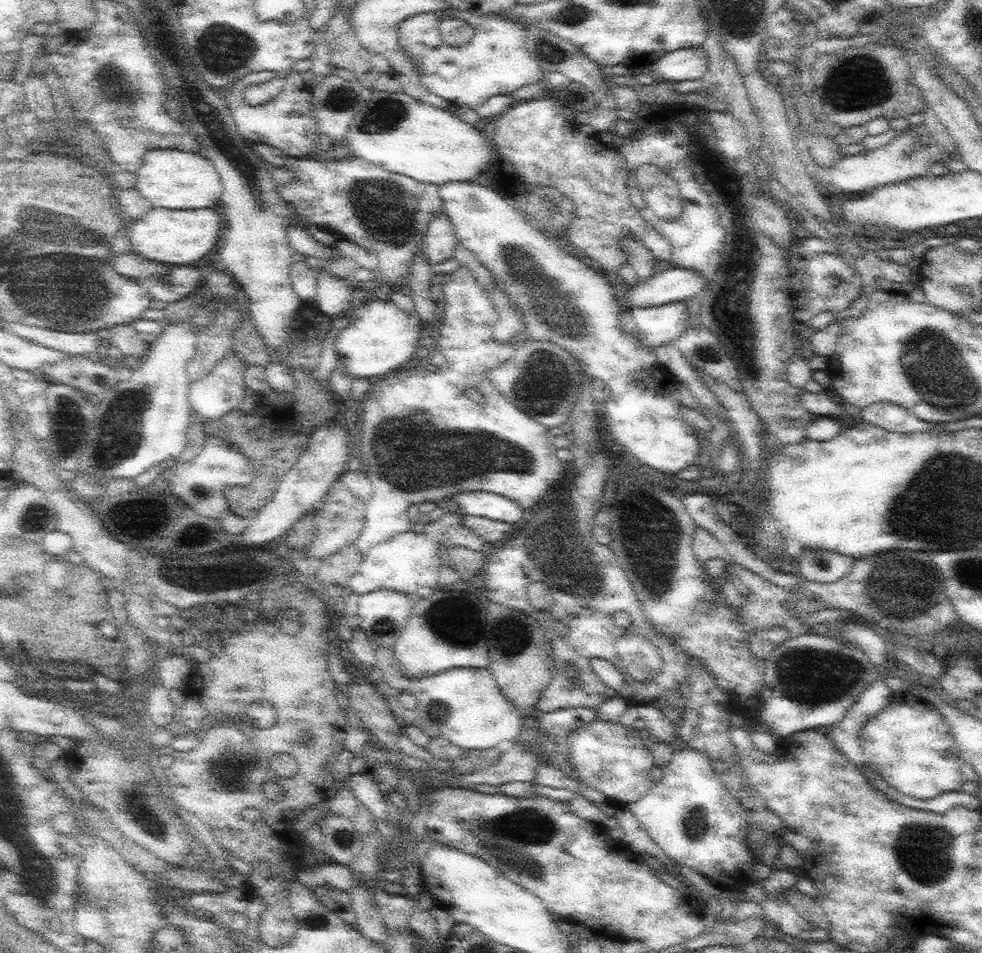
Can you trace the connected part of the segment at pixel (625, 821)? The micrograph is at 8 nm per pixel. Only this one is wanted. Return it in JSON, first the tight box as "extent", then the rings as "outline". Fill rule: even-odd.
{"extent":[614,803,675,866],"outline":[[[614,803],[616,812],[614,817],[617,818],[619,826],[624,830],[624,840],[627,846],[636,852],[650,854],[654,858],[658,858],[660,864],[665,866],[674,866],[675,860],[670,858],[646,832],[646,829],[640,824],[639,820],[635,818],[632,811],[625,803]]]}

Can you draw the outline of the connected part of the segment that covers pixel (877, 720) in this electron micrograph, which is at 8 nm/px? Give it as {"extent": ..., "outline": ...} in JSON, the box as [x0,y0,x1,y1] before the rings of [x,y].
{"extent":[859,690,965,798],"outline":[[[907,690],[893,696],[880,712],[864,723],[859,742],[879,776],[902,798],[904,794],[906,798],[936,798],[945,792],[961,790],[965,783],[959,746],[946,718],[935,704]]]}

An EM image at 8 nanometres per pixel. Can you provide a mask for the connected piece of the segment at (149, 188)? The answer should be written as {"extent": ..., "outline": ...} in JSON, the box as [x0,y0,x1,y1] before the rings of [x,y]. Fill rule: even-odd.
{"extent":[135,148,223,211],"outline":[[[162,148],[147,152],[143,166],[135,172],[135,188],[153,204],[153,208],[190,211],[218,207],[223,193],[223,182],[214,164],[198,152]]]}

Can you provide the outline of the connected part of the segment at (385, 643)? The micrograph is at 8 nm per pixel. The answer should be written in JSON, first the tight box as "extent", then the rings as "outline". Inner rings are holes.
{"extent":[357,588,417,649],"outline":[[[380,588],[359,596],[357,612],[359,627],[372,648],[393,649],[409,620],[417,601],[406,592]]]}

